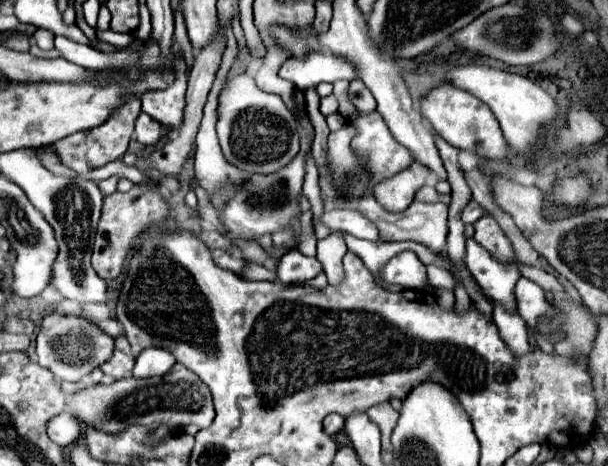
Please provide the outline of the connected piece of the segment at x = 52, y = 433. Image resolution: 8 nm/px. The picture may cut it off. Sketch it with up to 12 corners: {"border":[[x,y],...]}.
{"border":[[64,411],[48,423],[48,437],[68,447],[80,425]]}

